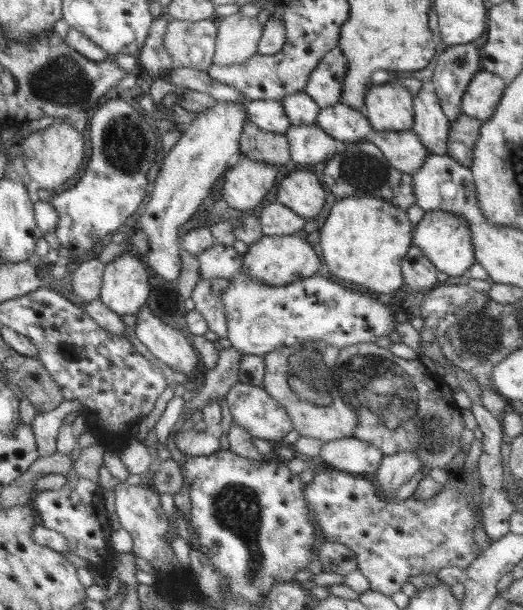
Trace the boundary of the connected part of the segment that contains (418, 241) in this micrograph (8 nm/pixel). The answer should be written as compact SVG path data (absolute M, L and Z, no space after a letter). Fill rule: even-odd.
M440 210L425 212L425 216L412 233L412 245L421 249L425 257L440 272L451 277L461 277L468 274L468 270L476 263L473 245L471 240L471 230L467 224L467 219L459 214L451 214Z

